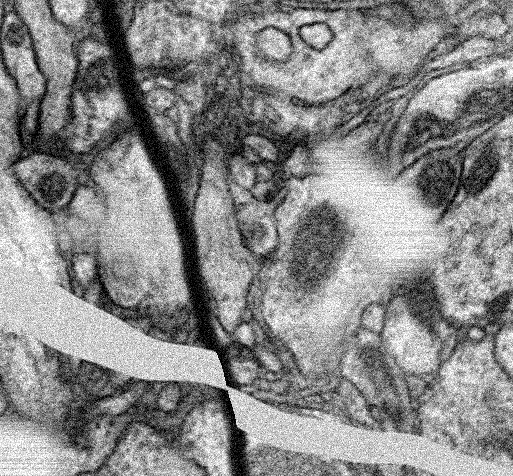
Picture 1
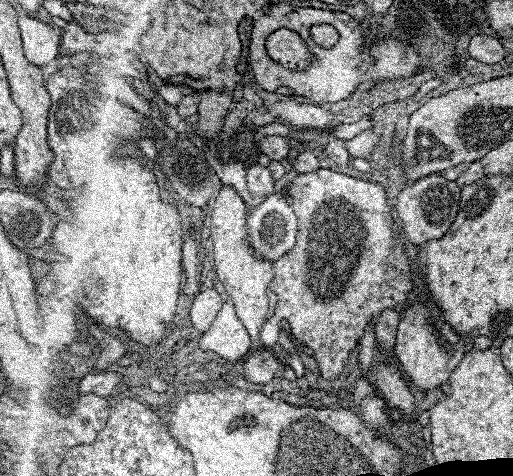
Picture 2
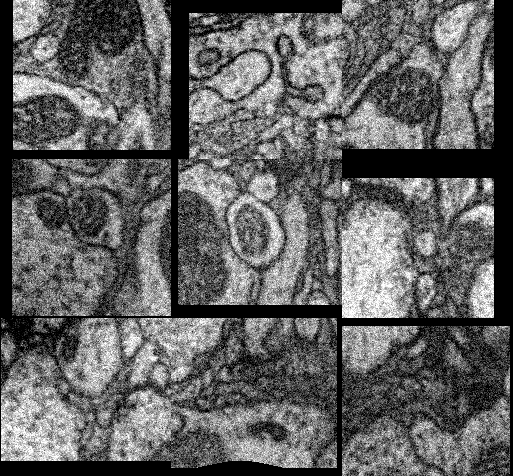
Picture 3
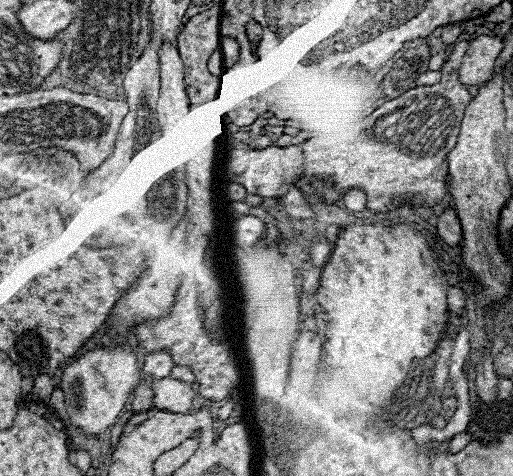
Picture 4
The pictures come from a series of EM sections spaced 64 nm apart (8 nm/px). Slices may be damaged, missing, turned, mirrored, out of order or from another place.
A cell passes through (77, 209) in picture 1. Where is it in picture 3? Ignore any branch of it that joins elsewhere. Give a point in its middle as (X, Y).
(424, 241)

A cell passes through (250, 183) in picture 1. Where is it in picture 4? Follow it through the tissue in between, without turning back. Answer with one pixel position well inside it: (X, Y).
(245, 232)

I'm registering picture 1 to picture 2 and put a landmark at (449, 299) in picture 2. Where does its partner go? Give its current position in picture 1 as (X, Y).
(443, 288)

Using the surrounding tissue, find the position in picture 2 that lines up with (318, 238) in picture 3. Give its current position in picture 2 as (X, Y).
(203, 242)

